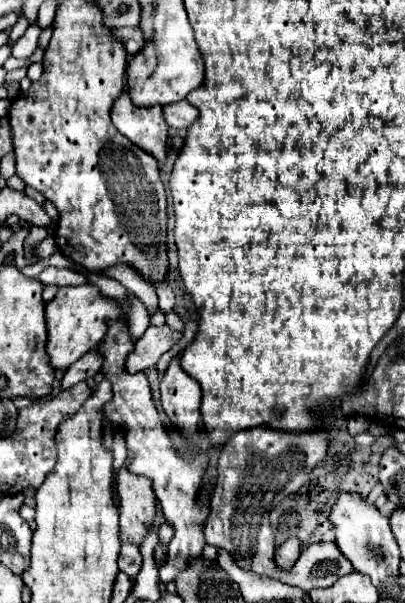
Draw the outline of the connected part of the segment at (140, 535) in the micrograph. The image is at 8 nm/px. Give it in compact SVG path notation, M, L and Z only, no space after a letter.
M120 470L116 478L120 494L120 542L140 546L158 514L156 494L144 476Z

